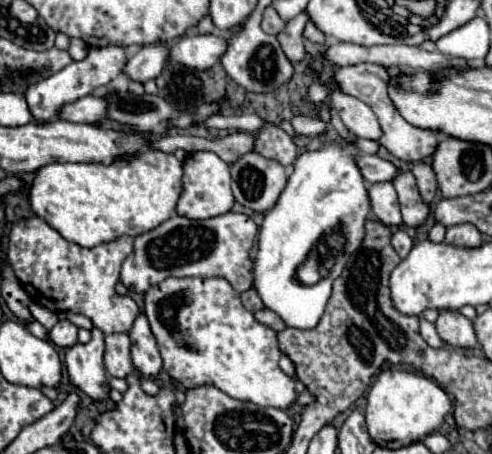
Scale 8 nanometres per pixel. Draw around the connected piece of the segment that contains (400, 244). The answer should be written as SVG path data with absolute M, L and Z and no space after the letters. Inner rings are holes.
M400 229L400 231L396 231L396 233L392 235L392 247L394 247L394 251L396 251L400 257L406 257L406 255L410 253L412 245L414 245L414 241L412 241L412 237L410 237L404 229Z

